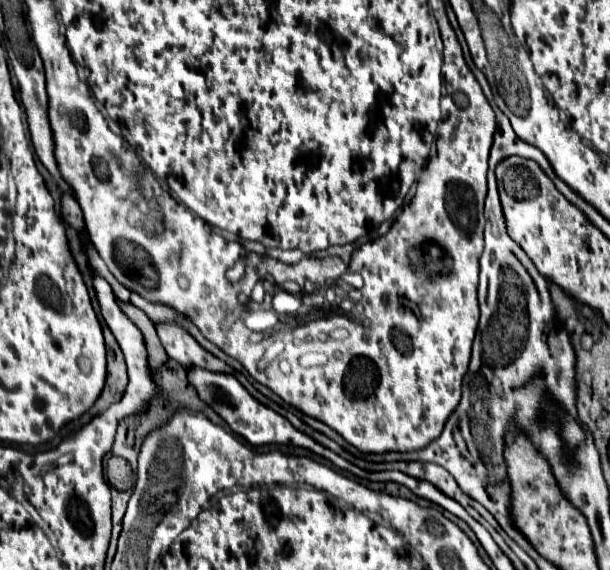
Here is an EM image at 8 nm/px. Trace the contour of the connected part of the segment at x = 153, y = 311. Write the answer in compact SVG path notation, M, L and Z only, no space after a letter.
M131 291L131 303L137 305L139 309L143 309L153 323L171 321L171 319L177 319L179 317L179 311L177 309L173 309L169 305L161 305L161 303L151 303L151 301L143 299L139 293L133 293L133 291Z

